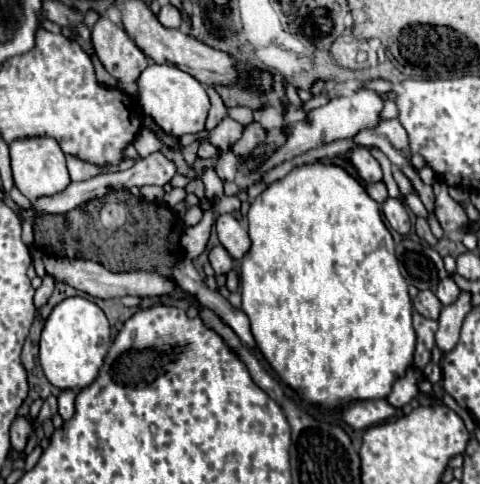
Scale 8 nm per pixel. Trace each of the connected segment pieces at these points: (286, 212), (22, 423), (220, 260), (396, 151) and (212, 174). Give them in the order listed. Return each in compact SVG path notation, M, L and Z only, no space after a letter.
M310 164L294 168L290 174L286 174L282 180L270 184L268 190L264 190L250 206L248 212L248 234L252 240L252 246L248 254L242 258L242 310L250 318L250 328L258 346L258 352L264 356L268 366L274 370L274 374L292 390L300 394L302 400L312 404L320 410L336 410L346 408L354 400L378 400L386 398L392 392L394 380L402 376L402 372L412 364L416 334L412 328L412 300L408 294L406 280L400 274L398 260L394 254L394 240L388 228L382 222L380 204L374 202L364 186L350 176L340 166L326 166L326 164Z
M18 416L10 428L10 436L12 436L12 448L18 450L18 452L24 452L28 440L30 440L30 432L32 432L32 426L28 422L28 418L22 418Z
M220 244L210 250L208 260L210 260L210 264L212 264L212 268L214 268L216 274L228 274L228 270L232 268L232 258L230 258L230 262L228 262L228 256L230 256L230 254L228 254L226 248L220 246Z
M386 120L386 122L380 122L378 126L374 128L364 128L360 130L356 136L352 136L352 140L360 146L376 146L380 148L388 160L392 164L396 164L406 176L408 180L414 184L422 204L426 206L428 210L428 224L430 224L430 230L436 238L442 238L444 230L434 214L434 194L432 194L432 186L426 186L422 184L422 180L418 178L416 170L410 166L410 146L408 146L408 136L406 136L406 130L398 124L398 120Z
M204 170L202 172L202 182L206 186L206 198L218 198L222 192L222 180L218 178L216 170Z

